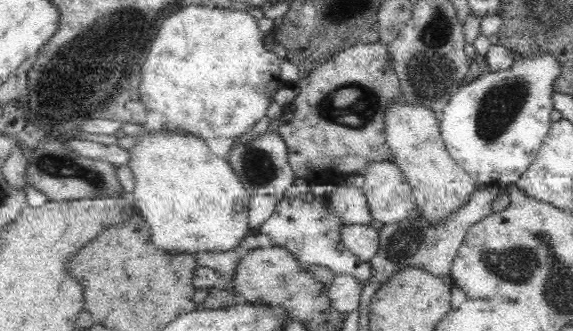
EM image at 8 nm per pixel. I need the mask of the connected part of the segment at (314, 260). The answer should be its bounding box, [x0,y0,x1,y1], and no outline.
[256,193,373,284]

